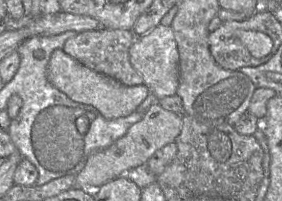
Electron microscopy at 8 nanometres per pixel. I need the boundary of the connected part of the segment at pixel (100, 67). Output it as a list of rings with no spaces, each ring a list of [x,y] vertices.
[[[96,29],[79,32],[66,40],[62,50],[84,66],[111,77],[126,86],[143,84],[143,78],[129,60],[129,49],[136,36],[127,29]]]

